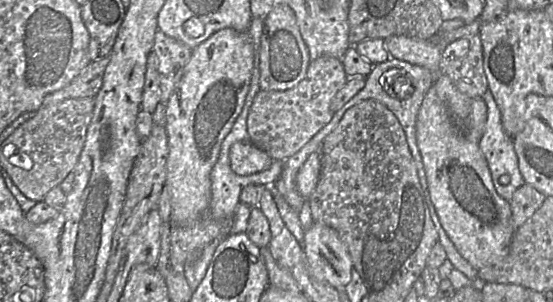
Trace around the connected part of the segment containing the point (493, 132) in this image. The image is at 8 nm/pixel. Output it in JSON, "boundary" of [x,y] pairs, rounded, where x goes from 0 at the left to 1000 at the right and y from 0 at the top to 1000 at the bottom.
{"boundary":[[[881,301],[872,325],[881,344],[881,397],[866,487],[879,523],[895,619],[920,606],[931,636],[949,599],[937,553],[929,480],[911,434],[906,371],[888,305]]]}

